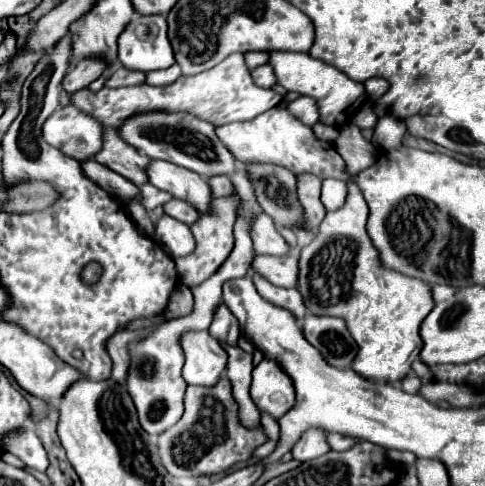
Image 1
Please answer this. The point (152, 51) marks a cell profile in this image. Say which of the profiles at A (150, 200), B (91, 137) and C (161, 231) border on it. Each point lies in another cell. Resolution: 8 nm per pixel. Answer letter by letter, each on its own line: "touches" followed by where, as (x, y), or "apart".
A: apart
B: apart
C: apart

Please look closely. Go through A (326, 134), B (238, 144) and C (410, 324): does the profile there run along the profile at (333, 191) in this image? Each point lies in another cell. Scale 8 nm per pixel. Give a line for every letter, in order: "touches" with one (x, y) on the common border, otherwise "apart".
A: apart
B: touches (334, 178)
C: touches (344, 199)

